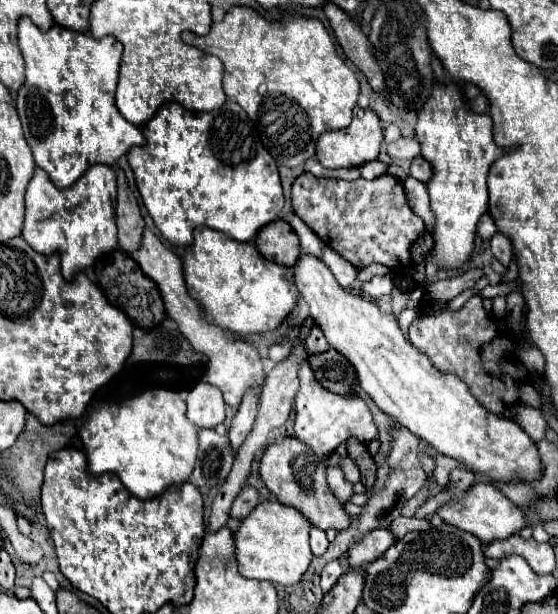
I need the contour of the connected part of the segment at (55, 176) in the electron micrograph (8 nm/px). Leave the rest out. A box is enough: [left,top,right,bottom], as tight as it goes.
[16,16,146,188]

